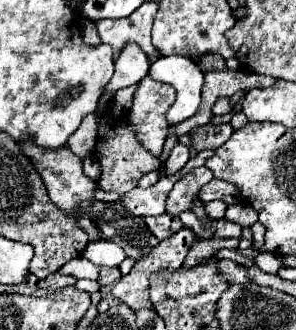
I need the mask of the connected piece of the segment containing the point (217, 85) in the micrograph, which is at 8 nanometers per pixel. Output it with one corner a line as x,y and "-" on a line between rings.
223,70
223,72
207,72
205,84
203,84
203,102
199,106
199,112
177,124
169,130
177,132
177,136
183,136
191,132
197,126
205,126
211,120
211,108
219,96
233,96
239,90
251,90
251,88
267,88
273,86
275,80
271,76
257,76
243,70

